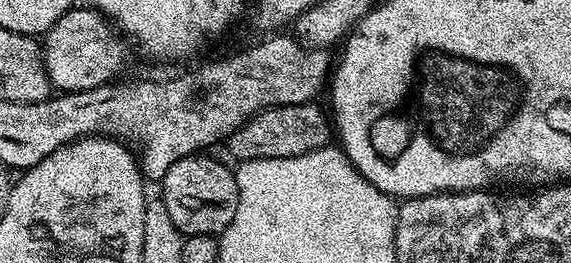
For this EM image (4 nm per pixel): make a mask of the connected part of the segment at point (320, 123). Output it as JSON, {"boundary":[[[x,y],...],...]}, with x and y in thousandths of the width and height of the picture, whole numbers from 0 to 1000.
{"boundary":[[[555,388],[504,395],[462,411],[459,426],[447,430],[431,471],[412,490],[398,525],[401,578],[410,593],[410,612],[517,601],[560,563],[578,559],[587,490],[580,468],[578,430],[567,407],[562,414],[559,399]]]}

